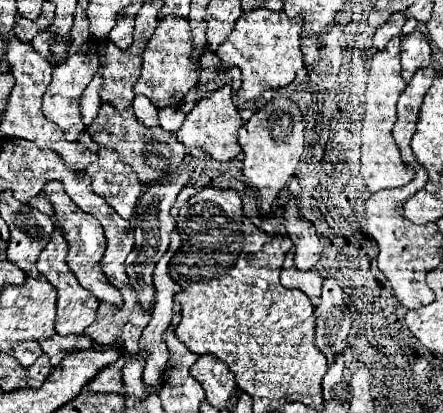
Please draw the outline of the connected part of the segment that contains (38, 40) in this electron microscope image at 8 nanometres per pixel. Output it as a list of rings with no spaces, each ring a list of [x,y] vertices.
[[[45,30],[45,32],[41,32],[39,36],[35,36],[29,44],[33,46],[33,50],[35,52],[39,52],[39,54],[43,54],[43,58],[47,58],[47,62],[49,64],[53,64],[53,66],[57,66],[57,58],[51,54],[51,42],[55,42],[55,40],[51,40],[51,36],[49,36],[49,32]]]

